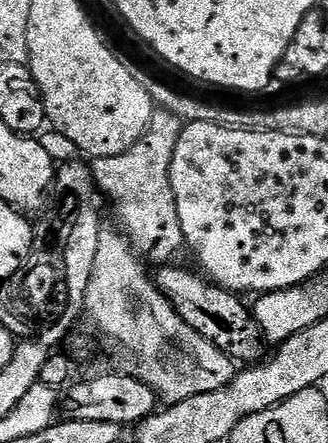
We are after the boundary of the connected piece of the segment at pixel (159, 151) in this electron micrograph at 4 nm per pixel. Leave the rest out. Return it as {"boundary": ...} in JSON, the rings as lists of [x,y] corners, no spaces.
{"boundary":[[[156,111],[142,140],[137,141],[125,154],[110,156],[94,165],[95,182],[108,201],[115,203],[123,228],[131,239],[131,248],[139,256],[163,266],[184,247],[183,231],[179,225],[177,202],[171,185],[173,150],[184,121],[172,112]]]}

